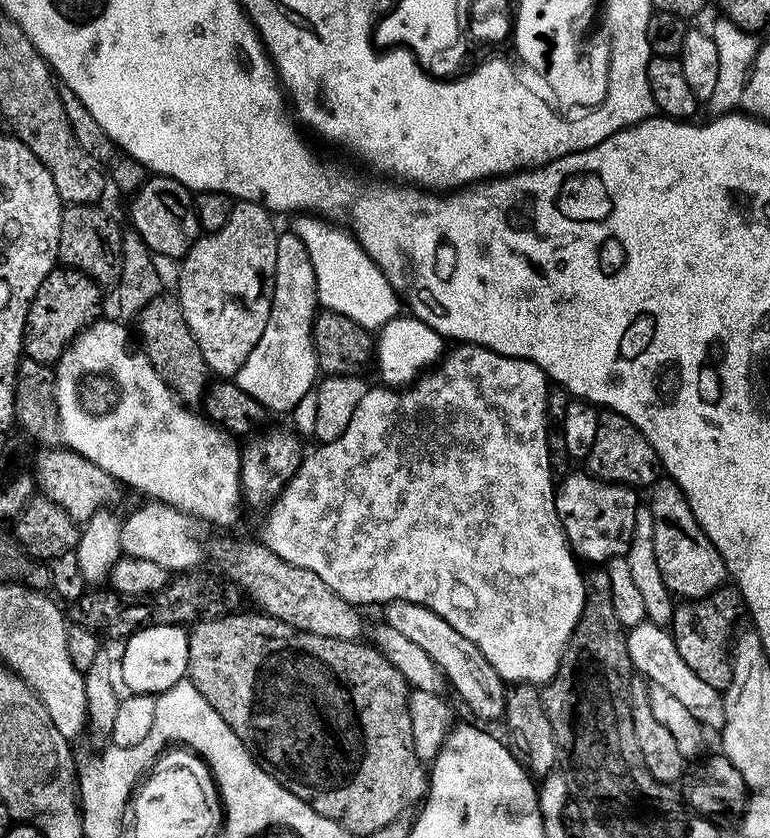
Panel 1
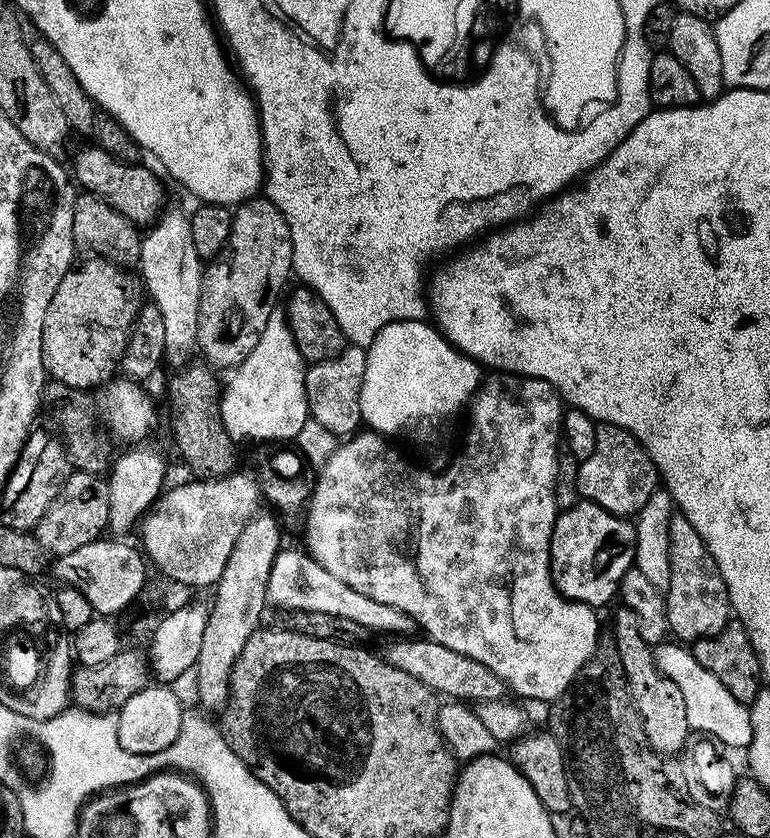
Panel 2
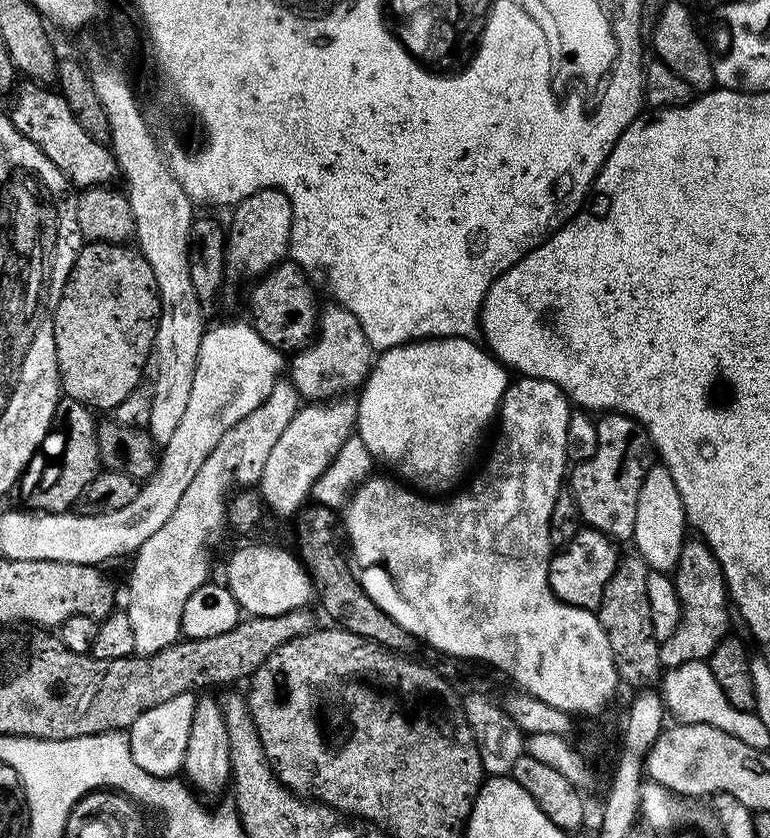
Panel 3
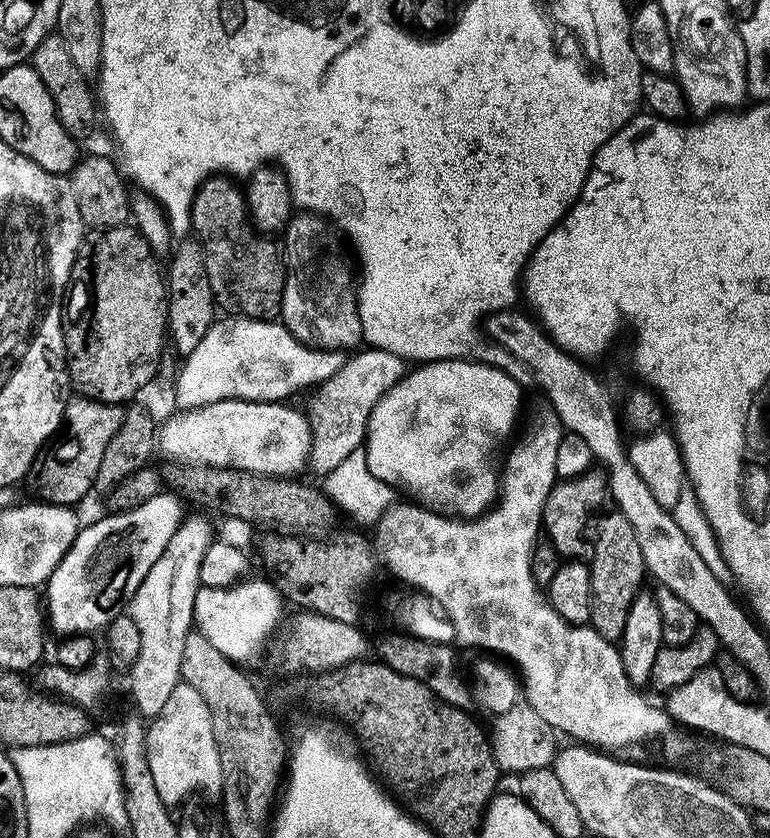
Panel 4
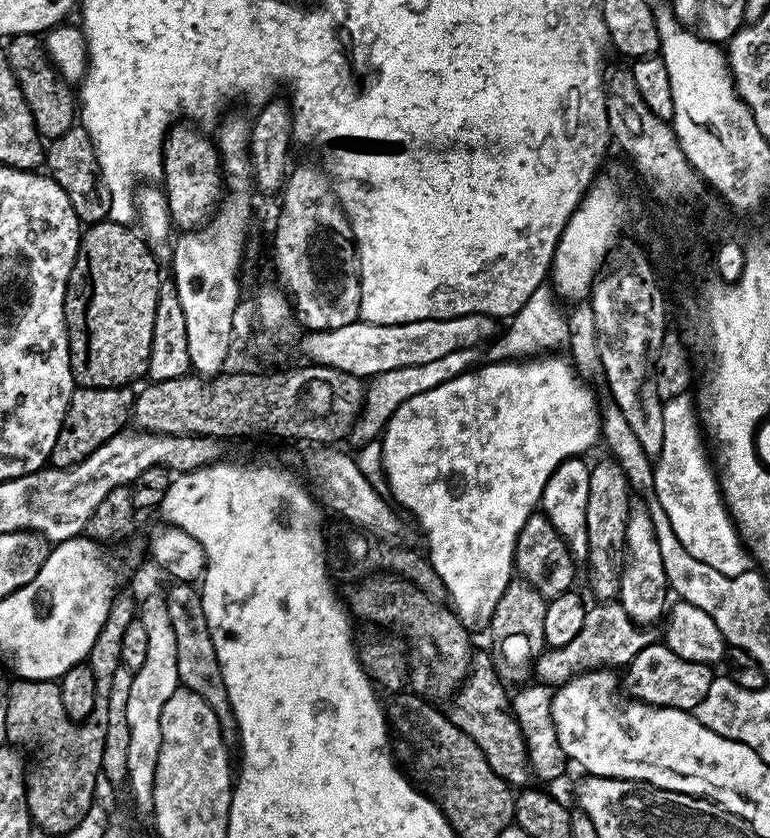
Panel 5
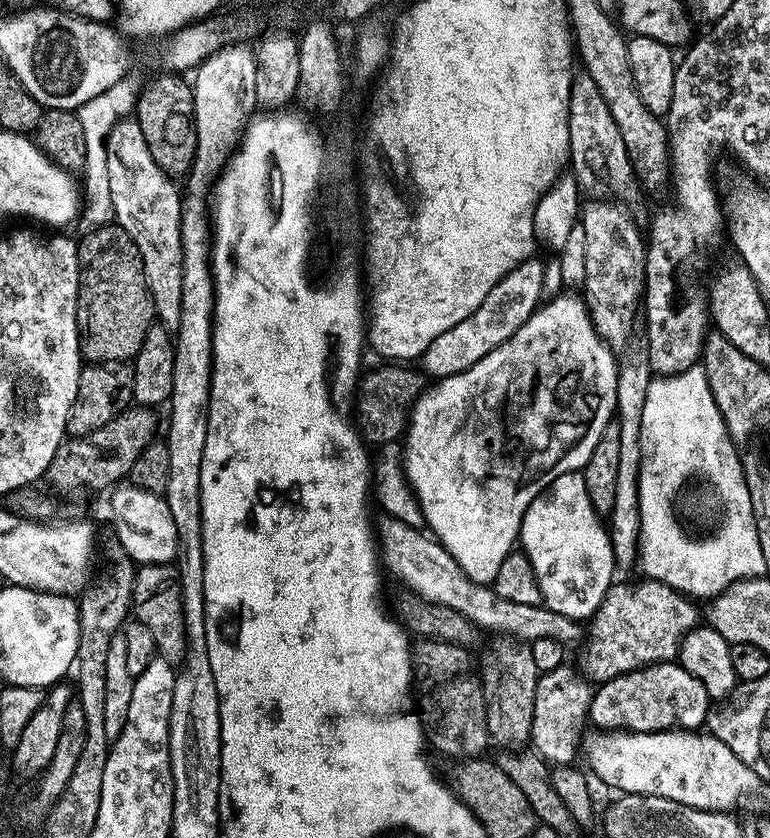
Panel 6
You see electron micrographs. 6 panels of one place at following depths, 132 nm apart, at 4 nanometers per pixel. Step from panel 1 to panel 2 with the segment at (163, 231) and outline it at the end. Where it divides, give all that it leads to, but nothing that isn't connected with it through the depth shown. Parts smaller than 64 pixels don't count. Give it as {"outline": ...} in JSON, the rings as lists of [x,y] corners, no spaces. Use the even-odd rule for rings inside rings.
{"outline":[[[91,142],[73,154],[70,172],[75,183],[83,191],[94,194],[102,198],[102,202],[114,206],[114,210],[118,210],[118,214],[125,216],[131,224],[148,226],[157,219],[161,211],[160,180],[150,169],[143,168],[142,165],[140,162],[128,164],[119,160],[96,142]]]}

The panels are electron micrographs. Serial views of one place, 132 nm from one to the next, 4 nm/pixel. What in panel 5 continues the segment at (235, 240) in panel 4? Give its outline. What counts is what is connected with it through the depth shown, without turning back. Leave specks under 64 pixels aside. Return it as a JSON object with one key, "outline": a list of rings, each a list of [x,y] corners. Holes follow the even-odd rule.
{"outline":[[[192,122],[171,125],[164,153],[162,189],[168,198],[172,223],[177,229],[191,230],[203,223],[222,196],[222,157],[219,147],[199,132]]]}

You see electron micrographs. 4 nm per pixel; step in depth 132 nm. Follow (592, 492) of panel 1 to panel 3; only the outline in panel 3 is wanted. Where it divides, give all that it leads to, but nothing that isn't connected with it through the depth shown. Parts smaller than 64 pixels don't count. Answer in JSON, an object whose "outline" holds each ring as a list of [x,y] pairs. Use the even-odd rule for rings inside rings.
{"outline":[[[581,527],[575,538],[564,548],[559,549],[548,562],[548,585],[563,604],[585,608],[596,612],[606,590],[606,582],[614,574],[620,563],[621,553],[616,553],[617,541],[611,540],[596,528]]]}

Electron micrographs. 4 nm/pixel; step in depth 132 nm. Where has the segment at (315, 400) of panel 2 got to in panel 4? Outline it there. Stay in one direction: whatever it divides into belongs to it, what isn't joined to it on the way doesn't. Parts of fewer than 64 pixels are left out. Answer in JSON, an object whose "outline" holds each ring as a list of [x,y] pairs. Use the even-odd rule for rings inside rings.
{"outline":[[[300,210],[284,225],[283,236],[285,277],[278,316],[284,328],[300,344],[311,348],[355,349],[364,339],[364,327],[356,305],[358,284],[354,279],[354,264],[348,261],[349,249],[341,233],[324,217]]]}

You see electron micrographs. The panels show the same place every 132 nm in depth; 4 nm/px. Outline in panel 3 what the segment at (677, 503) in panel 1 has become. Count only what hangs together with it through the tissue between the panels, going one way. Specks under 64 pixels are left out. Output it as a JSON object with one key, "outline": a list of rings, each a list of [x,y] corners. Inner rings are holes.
{"outline":[[[685,539],[681,546],[681,556],[674,569],[676,593],[680,599],[680,621],[678,630],[674,630],[670,638],[660,641],[660,667],[664,670],[677,668],[686,662],[707,661],[712,651],[730,632],[730,597],[728,585],[724,583],[722,566],[703,539],[695,539]]]}

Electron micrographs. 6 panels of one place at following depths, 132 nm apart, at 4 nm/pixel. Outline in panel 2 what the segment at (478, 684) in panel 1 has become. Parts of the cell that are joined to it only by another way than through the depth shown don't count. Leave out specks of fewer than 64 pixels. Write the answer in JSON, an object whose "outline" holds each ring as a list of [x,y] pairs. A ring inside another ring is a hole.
{"outline":[[[285,547],[279,551],[273,560],[273,566],[269,574],[267,603],[274,606],[277,604],[280,608],[297,608],[300,612],[321,612],[324,616],[341,616],[344,620],[349,620],[352,624],[357,624],[360,628],[373,628],[376,632],[392,632],[388,634],[412,634],[417,631],[418,625],[416,619],[394,606],[388,606],[378,602],[374,598],[366,598],[366,594],[358,594],[346,582],[334,578],[330,570],[326,570],[321,564],[309,556],[307,551],[300,550],[295,552],[294,549]]]}

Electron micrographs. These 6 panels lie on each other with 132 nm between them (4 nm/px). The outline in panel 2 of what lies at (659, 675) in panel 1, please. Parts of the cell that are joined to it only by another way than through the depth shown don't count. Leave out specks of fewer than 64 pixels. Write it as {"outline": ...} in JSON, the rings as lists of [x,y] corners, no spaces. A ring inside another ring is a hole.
{"outline":[[[661,642],[655,645],[654,659],[656,665],[660,667],[660,672],[674,686],[678,686],[678,691],[682,694],[682,702],[686,702],[686,718],[688,719],[689,729],[719,742],[721,745],[729,744],[732,748],[747,749],[751,742],[751,711],[747,703],[741,702],[694,658],[694,654],[683,643],[680,642]]]}

